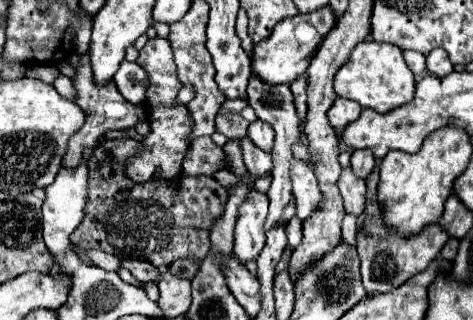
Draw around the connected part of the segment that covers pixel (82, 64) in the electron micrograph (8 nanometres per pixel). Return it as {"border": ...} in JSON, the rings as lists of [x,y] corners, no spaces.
{"border":[[[89,52],[81,54],[79,64],[75,66],[75,78],[73,80],[73,88],[75,88],[75,102],[89,110],[89,118],[85,122],[85,126],[69,140],[69,150],[65,152],[65,162],[63,166],[79,166],[81,164],[81,154],[85,154],[85,150],[89,148],[97,148],[99,142],[105,138],[107,132],[115,132],[115,130],[127,130],[133,128],[139,120],[147,120],[145,110],[141,106],[133,106],[129,102],[125,102],[125,98],[121,98],[117,86],[113,86],[113,82],[109,82],[109,86],[97,86],[93,82],[93,70],[89,66]]]}

